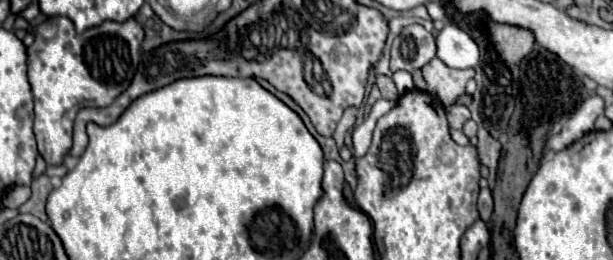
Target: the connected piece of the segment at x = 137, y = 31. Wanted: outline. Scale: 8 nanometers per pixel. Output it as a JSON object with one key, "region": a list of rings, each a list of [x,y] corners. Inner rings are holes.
{"region":[[[48,17],[34,27],[34,43],[28,47],[28,81],[34,99],[34,135],[38,141],[38,153],[44,157],[46,165],[62,165],[68,157],[74,117],[82,107],[108,107],[124,89],[128,89],[140,61],[142,39],[144,31],[134,19],[124,23],[104,21],[80,35],[68,17]]]}

